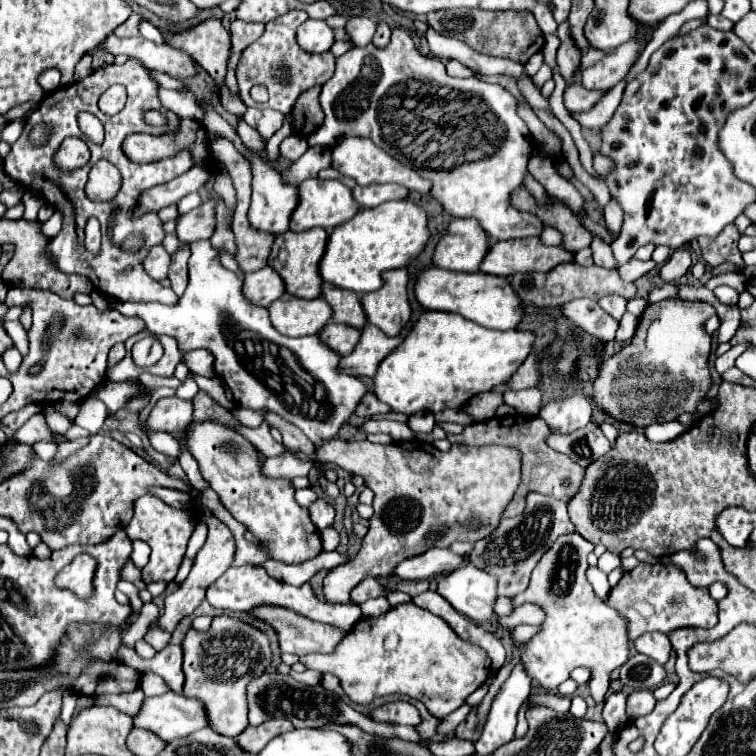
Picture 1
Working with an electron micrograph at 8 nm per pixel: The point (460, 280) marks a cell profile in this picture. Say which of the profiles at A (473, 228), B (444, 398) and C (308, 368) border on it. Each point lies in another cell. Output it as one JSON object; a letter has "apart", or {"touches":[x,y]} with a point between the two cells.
{"A":{"touches":[454,270]},"B":{"touches":[469,320]},"C":"apart"}

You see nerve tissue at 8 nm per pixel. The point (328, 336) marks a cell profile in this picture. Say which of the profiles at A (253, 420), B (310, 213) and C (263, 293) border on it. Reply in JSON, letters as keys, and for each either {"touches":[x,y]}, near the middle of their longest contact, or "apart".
{"A":"apart","B":"apart","C":"apart"}

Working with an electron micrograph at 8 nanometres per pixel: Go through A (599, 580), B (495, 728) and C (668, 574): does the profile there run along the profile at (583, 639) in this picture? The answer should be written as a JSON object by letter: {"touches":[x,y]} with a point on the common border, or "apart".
{"A":{"touches":[591,584]},"B":{"touches":[525,670]},"C":{"touches":[620,614]}}

